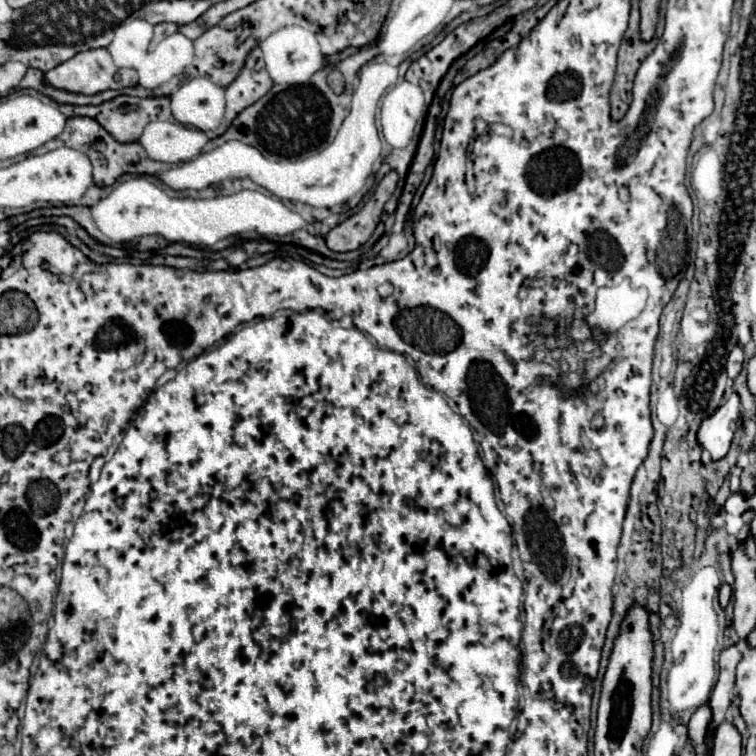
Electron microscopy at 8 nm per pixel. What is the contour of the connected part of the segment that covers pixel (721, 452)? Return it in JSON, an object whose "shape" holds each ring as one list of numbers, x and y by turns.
{"shape":[[733,394,713,416,703,420,697,440,705,450,709,450,713,460,721,460,729,452,739,418,739,394]]}

